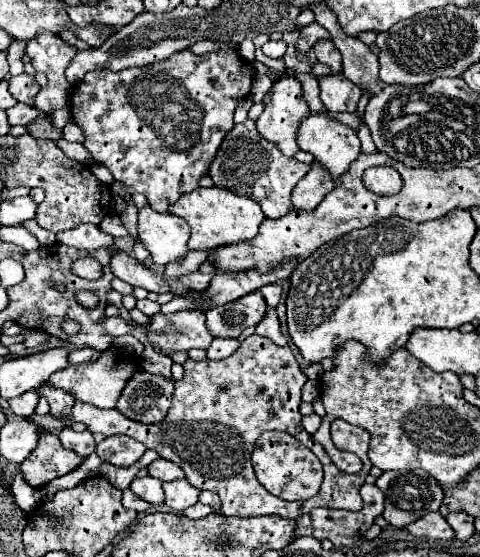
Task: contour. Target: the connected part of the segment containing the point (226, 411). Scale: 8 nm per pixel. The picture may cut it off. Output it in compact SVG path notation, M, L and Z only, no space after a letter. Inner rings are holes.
M258 334L248 336L246 340L240 342L240 348L222 360L186 360L184 362L184 378L174 382L174 394L172 394L172 408L168 410L164 422L160 424L138 424L128 420L126 416L122 416L116 408L112 410L100 410L96 406L84 404L84 402L74 402L72 410L68 414L68 418L72 422L82 422L86 424L86 428L90 432L100 432L104 436L112 436L112 434L124 434L130 436L138 442L142 442L146 448L152 448L158 452L160 458L166 458L174 464L178 464L184 474L186 480L200 488L200 490L212 490L220 496L222 500L222 514L224 516L268 516L268 514L278 514L282 518L298 518L304 512L304 502L286 502L280 500L278 496L272 496L270 492L264 492L264 486L256 480L252 462L250 462L250 454L254 448L256 438L264 432L264 430L286 430L288 434L296 436L296 440L300 440L306 448L310 448L318 460L324 466L324 480L320 486L320 492L306 500L306 512L310 512L312 508L324 506L324 508L344 508L344 510L360 510L362 508L362 498L358 494L360 486L364 484L372 464L368 460L368 456L364 456L362 460L362 470L358 474L344 474L340 472L332 460L328 458L328 454L324 452L324 448L320 444L314 442L314 438L302 428L300 418L302 414L298 412L300 406L300 390L304 386L308 378L302 374L290 346L276 346L266 338L260 338Z

